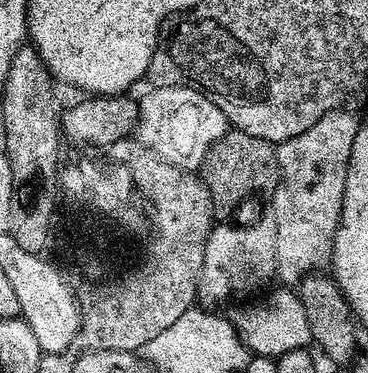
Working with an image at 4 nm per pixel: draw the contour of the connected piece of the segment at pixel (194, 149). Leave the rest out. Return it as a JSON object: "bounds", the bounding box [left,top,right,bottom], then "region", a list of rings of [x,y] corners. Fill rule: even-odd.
{"bounds":[137,87,228,172],"region":[[[151,87],[144,99],[138,100],[137,138],[144,147],[153,149],[165,161],[186,171],[198,172],[209,149],[228,131],[225,113],[197,89],[188,87]]]}

